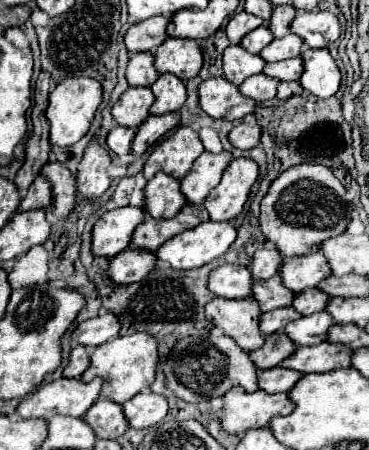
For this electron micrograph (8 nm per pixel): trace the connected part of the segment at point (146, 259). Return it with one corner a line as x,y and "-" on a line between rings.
126,249
114,255
108,263
108,279
116,285
130,285
144,279
156,267
156,255
144,249

